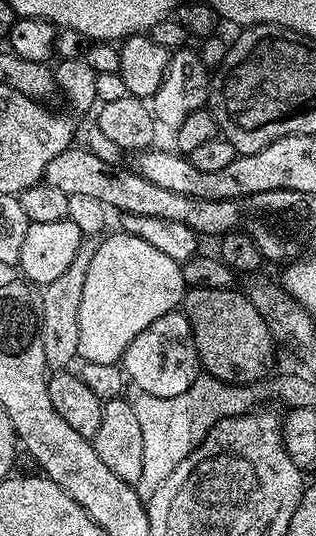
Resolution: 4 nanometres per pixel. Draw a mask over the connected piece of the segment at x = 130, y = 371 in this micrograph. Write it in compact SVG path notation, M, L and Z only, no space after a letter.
M181 311L161 315L154 323L149 323L133 343L123 352L121 368L126 380L136 385L139 393L153 396L177 396L188 391L190 385L201 376L201 366L197 347L193 339L193 327Z

